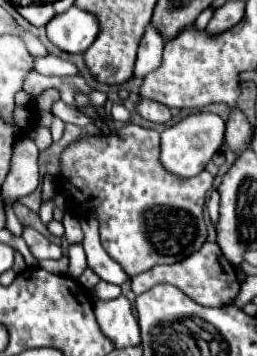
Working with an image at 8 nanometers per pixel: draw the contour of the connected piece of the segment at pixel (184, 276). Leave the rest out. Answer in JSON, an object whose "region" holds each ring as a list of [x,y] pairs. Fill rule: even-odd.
{"region":[[[206,242],[196,254],[192,254],[192,258],[184,258],[184,262],[176,262],[168,266],[154,266],[152,270],[132,278],[134,294],[142,294],[154,288],[156,284],[172,284],[202,306],[226,306],[226,302],[230,302],[240,288],[236,270],[232,268],[230,262],[226,262],[220,246],[214,242]]]}

